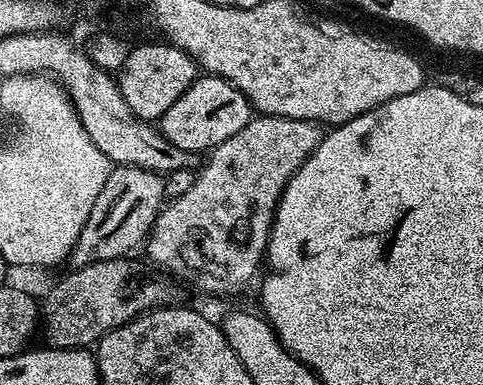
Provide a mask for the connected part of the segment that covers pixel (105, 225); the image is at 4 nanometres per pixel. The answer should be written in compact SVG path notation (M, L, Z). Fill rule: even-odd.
M112 167L93 210L77 238L69 257L75 268L86 264L104 262L106 259L130 257L135 247L142 245L151 235L151 228L159 216L159 209L165 203L164 189L161 187L161 176L158 171L135 167Z

